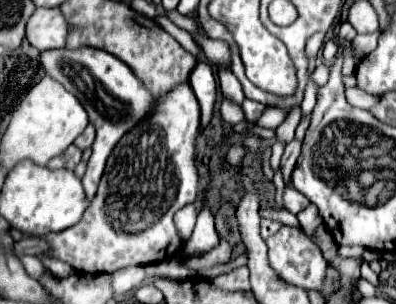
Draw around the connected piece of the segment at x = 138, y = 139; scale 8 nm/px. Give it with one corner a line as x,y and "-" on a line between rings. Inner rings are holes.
182,83
178,85
178,89
172,89
160,99
158,109
154,109
154,117
150,117
150,121
144,121
142,125
138,125
138,129
132,129
126,137
122,137
122,141
118,141
114,153
108,157
98,193
86,209
84,219
78,225
68,227
66,231
46,235
46,243
50,247
48,255
72,265
80,273
110,273
128,265
150,265
176,255
182,249
182,237
178,235
172,217
180,207
192,203
198,195
198,167
194,161
198,131
198,101
190,85
-
108,197
112,197
112,215
116,217
116,229
114,223
110,225

